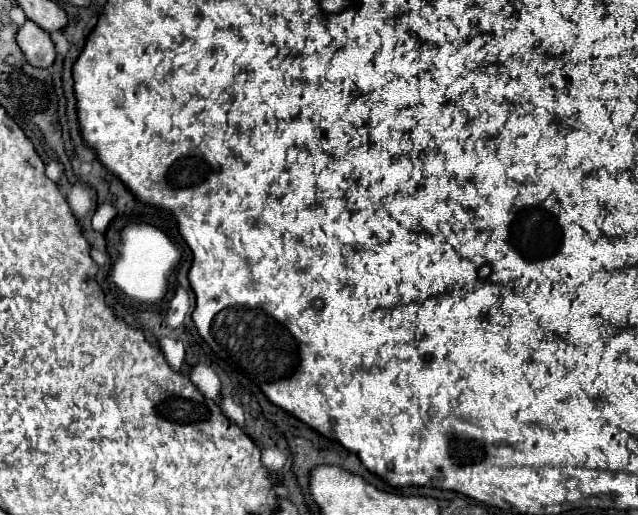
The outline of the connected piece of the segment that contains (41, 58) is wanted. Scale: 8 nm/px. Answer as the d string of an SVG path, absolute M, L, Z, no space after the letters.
M26 21L24 27L18 29L16 39L20 49L24 51L24 57L30 61L32 67L40 67L40 69L52 67L56 59L56 49L50 35L44 29L34 25L32 21Z

